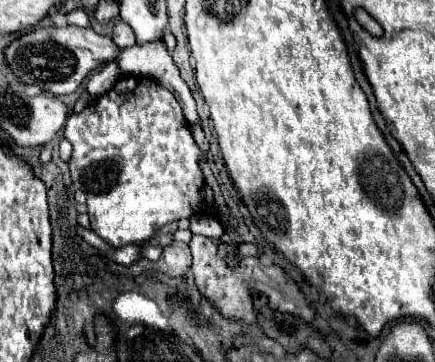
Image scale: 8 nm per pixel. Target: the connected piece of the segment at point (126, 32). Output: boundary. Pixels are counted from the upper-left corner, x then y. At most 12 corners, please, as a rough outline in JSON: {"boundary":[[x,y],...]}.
{"boundary":[[121,19],[113,27],[113,41],[119,47],[135,43],[135,33]]}

